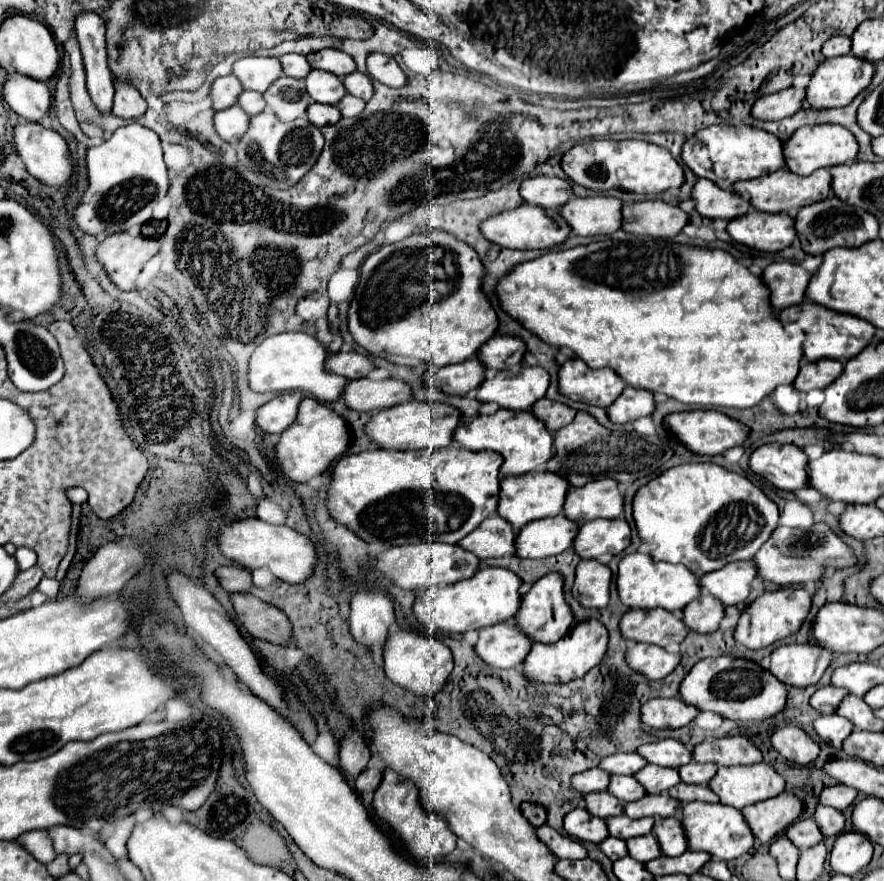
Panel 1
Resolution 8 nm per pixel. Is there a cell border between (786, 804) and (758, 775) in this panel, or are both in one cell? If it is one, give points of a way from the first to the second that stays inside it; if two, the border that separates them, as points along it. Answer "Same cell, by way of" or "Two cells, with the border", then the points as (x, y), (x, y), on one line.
Two cells, with the border (742, 811), (742, 808), (746, 806), (763, 802), (768, 800), (768, 798), (774, 798), (774, 796), (785, 791)

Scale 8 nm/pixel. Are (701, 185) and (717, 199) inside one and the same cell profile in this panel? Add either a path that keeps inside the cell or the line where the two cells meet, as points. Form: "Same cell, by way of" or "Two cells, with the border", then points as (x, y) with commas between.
Same cell, by way of (711, 191)

